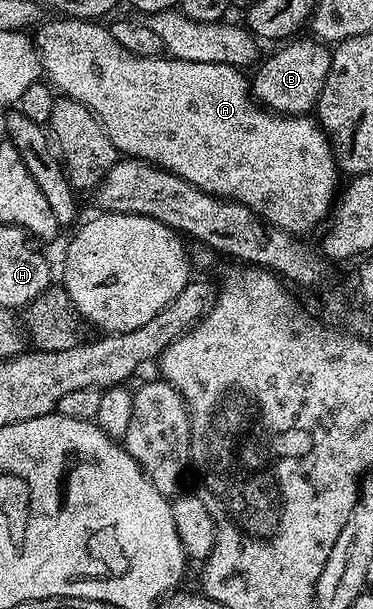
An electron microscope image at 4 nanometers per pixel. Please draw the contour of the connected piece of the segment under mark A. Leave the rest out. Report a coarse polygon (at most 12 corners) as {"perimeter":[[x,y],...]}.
{"perimeter":[[35,29],[43,75],[117,153],[289,234],[342,173],[311,115],[232,64]]}

